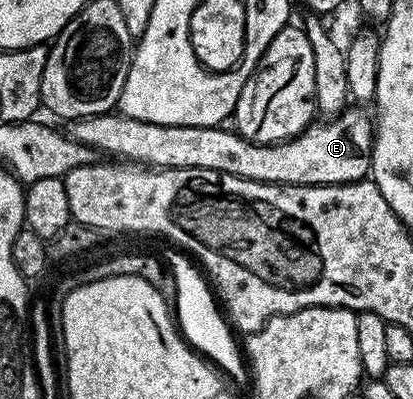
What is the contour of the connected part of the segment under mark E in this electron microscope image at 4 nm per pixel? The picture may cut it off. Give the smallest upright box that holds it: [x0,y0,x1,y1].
[67,109,375,187]

